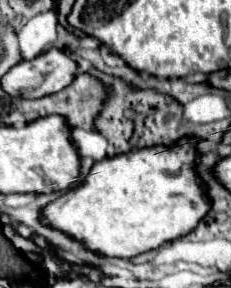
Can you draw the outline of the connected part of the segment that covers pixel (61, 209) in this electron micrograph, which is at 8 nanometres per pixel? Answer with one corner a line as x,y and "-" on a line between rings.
184,136
164,146
136,148
100,160
84,182
44,208
44,222
86,244
86,248
116,258
134,258
190,234
210,212
208,186
198,174
198,138

